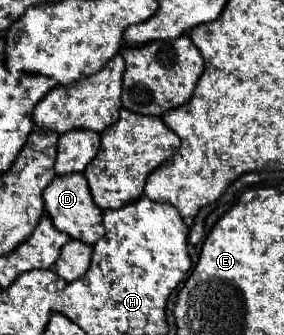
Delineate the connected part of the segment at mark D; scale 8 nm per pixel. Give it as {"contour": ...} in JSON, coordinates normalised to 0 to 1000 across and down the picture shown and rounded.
{"contour":[[[239,519],[218,531],[190,531],[190,543],[155,567],[155,627],[197,687],[296,728],[331,734],[373,699],[373,681],[359,675],[359,627],[324,603],[296,519]]]}

